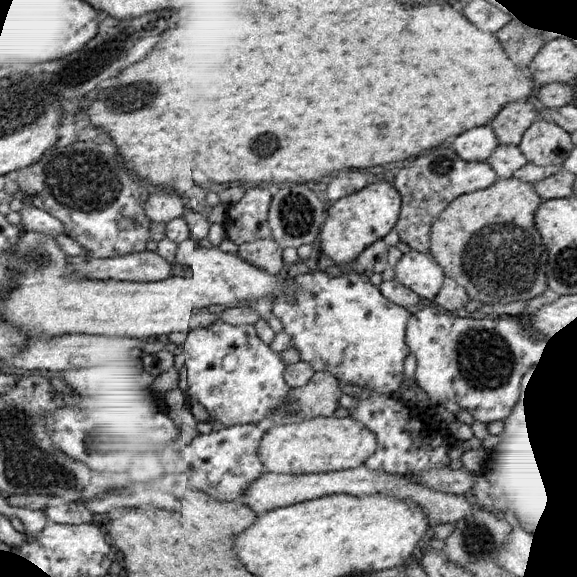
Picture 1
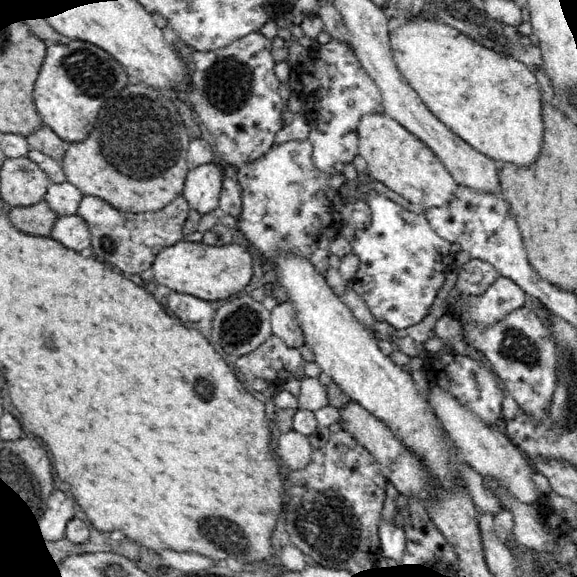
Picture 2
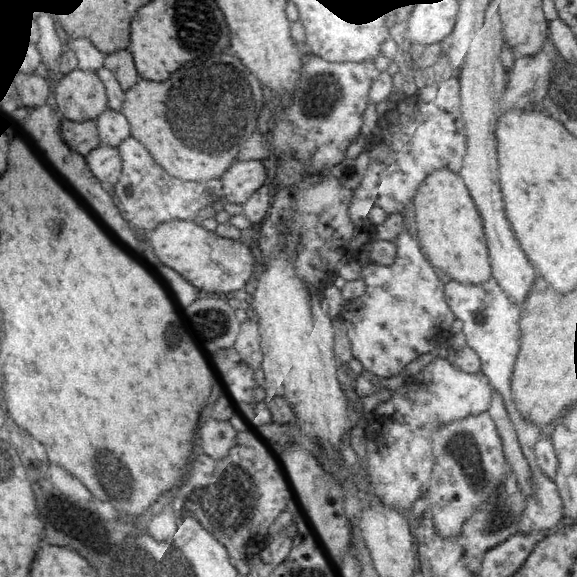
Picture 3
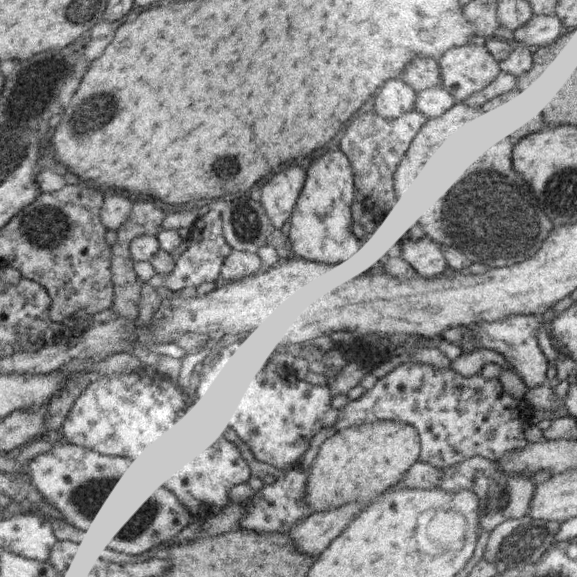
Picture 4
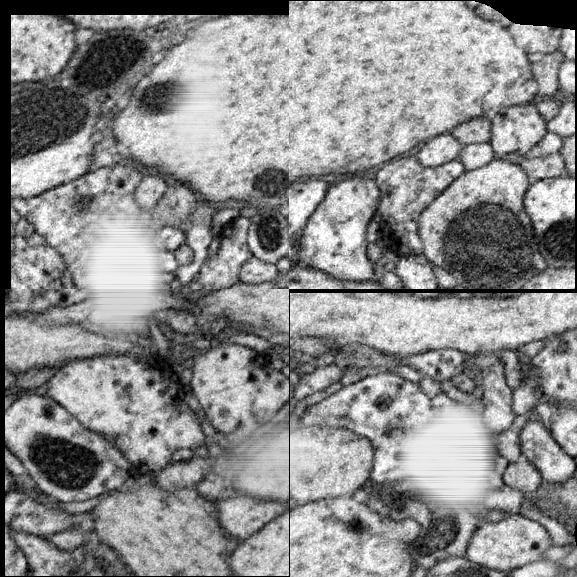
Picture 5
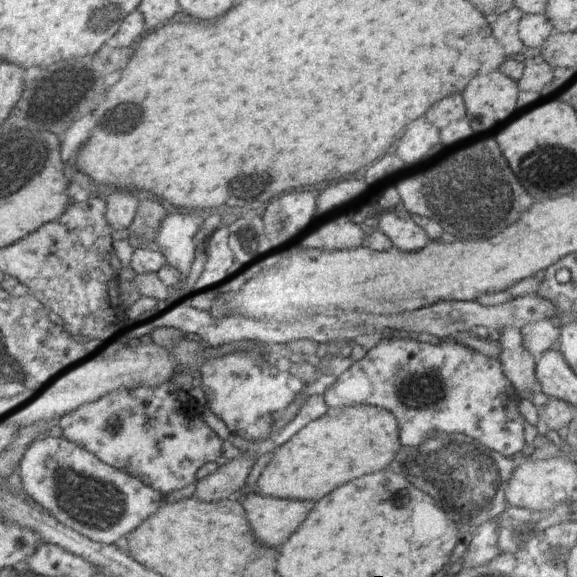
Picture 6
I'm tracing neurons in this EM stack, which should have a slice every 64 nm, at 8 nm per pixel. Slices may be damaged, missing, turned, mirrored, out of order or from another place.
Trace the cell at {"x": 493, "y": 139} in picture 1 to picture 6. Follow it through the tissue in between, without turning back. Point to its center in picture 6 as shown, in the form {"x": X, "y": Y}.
{"x": 420, "y": 137}

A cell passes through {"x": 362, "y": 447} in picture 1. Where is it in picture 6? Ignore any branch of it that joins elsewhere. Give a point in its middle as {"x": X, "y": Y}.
{"x": 344, "y": 444}

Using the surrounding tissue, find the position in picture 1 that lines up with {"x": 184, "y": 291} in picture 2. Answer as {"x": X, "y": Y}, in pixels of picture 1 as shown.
{"x": 355, "y": 193}

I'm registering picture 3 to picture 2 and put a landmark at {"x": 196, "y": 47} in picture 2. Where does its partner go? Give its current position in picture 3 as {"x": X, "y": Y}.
{"x": 309, "y": 45}

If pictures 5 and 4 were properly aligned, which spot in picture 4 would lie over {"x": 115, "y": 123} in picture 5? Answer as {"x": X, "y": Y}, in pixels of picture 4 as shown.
{"x": 61, "y": 143}

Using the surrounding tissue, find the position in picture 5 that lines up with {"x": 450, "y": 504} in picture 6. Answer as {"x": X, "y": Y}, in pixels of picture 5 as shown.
{"x": 404, "y": 542}

